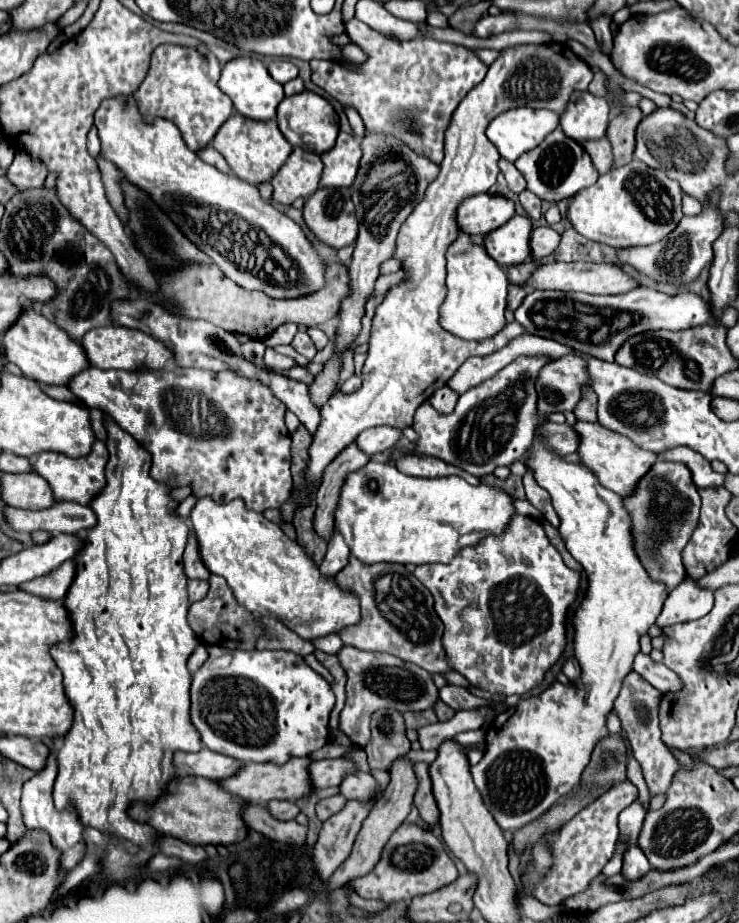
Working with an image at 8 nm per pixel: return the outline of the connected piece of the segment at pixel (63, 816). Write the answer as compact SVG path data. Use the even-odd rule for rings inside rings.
M55 754L49 756L45 770L37 772L31 780L25 782L23 788L23 798L21 798L21 814L23 814L23 822L25 828L31 830L41 830L49 836L49 842L53 844L53 848L59 850L59 876L67 876L87 854L87 838L85 838L85 830L79 824L79 818L75 816L75 812L67 810L67 812L57 812L53 806L53 782L57 776L57 764L55 764Z

